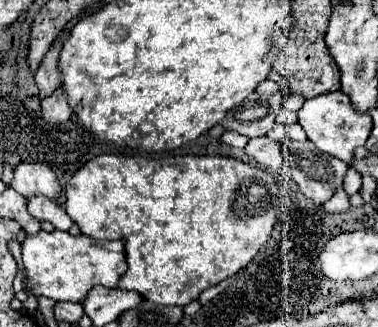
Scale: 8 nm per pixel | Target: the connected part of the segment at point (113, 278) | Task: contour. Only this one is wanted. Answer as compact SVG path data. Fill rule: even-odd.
M66 231L26 235L22 241L22 263L24 263L24 287L36 297L48 297L52 301L84 301L86 293L94 285L114 287L124 275L126 255L124 241L98 241L86 239L86 235L70 235Z

